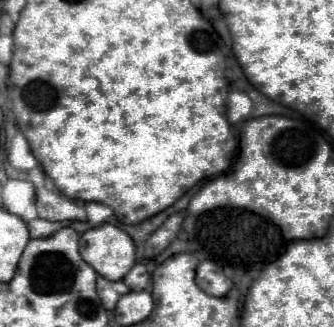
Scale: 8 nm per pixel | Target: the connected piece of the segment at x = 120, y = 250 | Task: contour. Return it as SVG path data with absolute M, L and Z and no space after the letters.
M103 223L81 235L81 257L105 279L119 281L135 265L135 243L121 227Z

